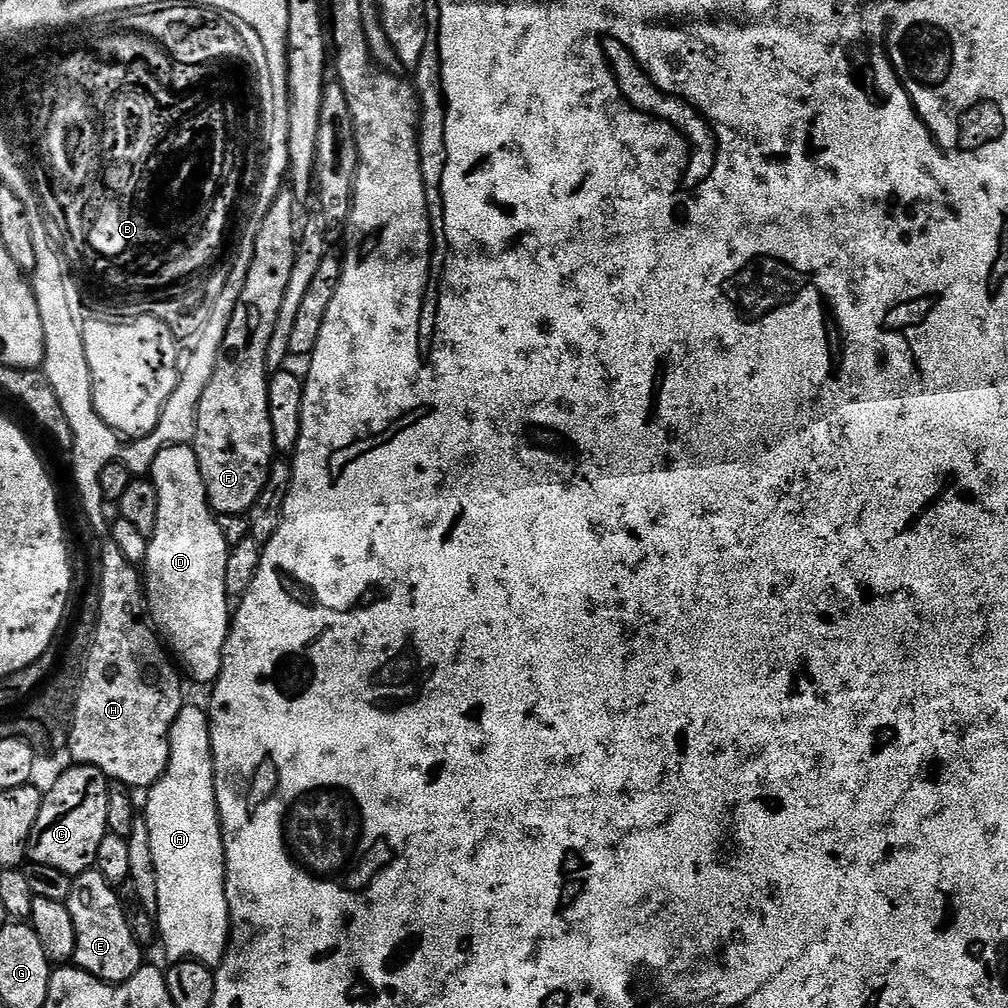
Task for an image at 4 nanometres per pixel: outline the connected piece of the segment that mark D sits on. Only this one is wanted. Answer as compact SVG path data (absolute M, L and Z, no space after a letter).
M171 444L169 448L163 448L154 458L150 479L154 487L158 490L158 526L154 530L148 542L148 556L142 565L142 583L146 589L146 612L150 617L150 624L158 633L161 641L166 645L167 651L181 665L188 667L188 672L200 684L211 686L215 684L218 674L222 670L222 654L224 653L224 643L228 637L228 626L230 623L230 597L226 590L226 558L228 557L228 543L226 538L222 538L222 530L217 513L213 512L212 505L208 503L206 494L206 482L202 482L202 470L198 466L195 447L186 444Z

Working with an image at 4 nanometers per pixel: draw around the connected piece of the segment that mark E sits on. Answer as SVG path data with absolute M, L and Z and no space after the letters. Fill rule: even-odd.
M89 870L73 879L66 901L76 931L75 967L106 984L126 982L142 966L142 946L134 938L125 905L120 905L120 896L116 892L119 891L106 882L100 872Z

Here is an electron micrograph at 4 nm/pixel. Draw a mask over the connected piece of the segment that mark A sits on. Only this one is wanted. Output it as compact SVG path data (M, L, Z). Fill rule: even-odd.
M185 706L181 708L178 718L174 718L174 726L170 730L168 741L170 742L170 758L166 770L160 781L147 789L148 801L145 802L144 808L142 804L142 819L150 834L150 850L154 854L154 870L158 882L158 906L154 913L155 919L158 921L158 936L159 939L160 936L164 939L164 948L168 951L169 961L196 960L199 964L219 966L224 960L224 951L228 948L228 903L224 889L224 843L220 833L220 815L216 809L216 783L214 782L214 762L212 761L212 743L210 742L207 711L203 707Z

